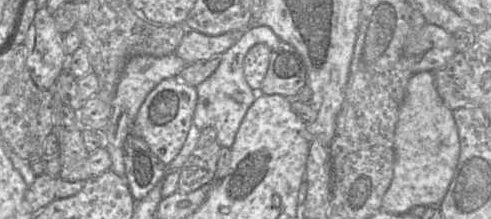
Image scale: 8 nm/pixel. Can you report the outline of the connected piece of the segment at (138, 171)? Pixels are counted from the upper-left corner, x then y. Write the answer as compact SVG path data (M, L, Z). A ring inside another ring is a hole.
M130 132L124 142L125 179L135 202L141 201L164 179L165 166L144 139Z

